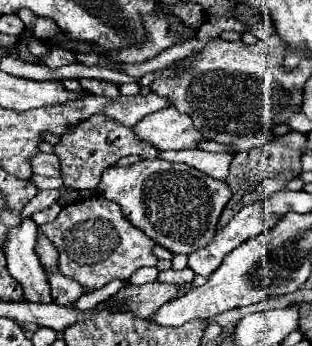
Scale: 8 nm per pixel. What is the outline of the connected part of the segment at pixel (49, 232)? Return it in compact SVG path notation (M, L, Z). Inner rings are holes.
M99 195L63 207L61 213L57 215L57 219L53 223L41 225L39 231L45 233L55 243L55 247L59 251L59 271L63 275L79 281L85 291L101 289L103 285L107 285L113 279L125 279L127 281L135 269L157 263L157 257L151 253L151 249L155 245L153 239L147 239L147 235L143 231L139 231L137 227L127 223L127 219L123 217L117 203L107 201L107 199L99 197Z

